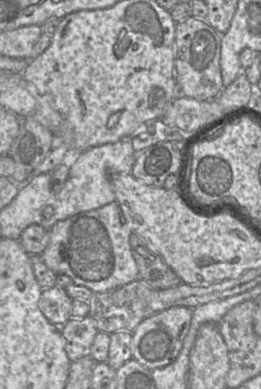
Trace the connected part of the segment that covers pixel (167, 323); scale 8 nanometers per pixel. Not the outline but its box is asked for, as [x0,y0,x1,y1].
[132,306,193,369]

